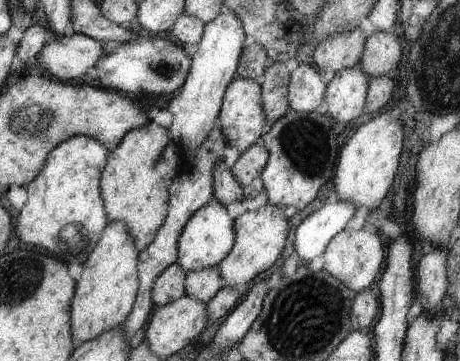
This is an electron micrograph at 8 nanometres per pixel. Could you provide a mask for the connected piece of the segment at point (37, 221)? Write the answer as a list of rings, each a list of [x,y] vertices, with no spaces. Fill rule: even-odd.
[[[85,135],[68,139],[50,151],[41,173],[32,182],[25,185],[27,200],[16,219],[18,237],[24,243],[41,247],[50,255],[56,255],[58,259],[66,259],[67,262],[78,260],[83,264],[88,261],[89,255],[101,241],[105,227],[109,225],[100,191],[100,178],[106,167],[109,151],[110,149],[106,147],[105,143],[100,143],[97,139],[90,139]]]

